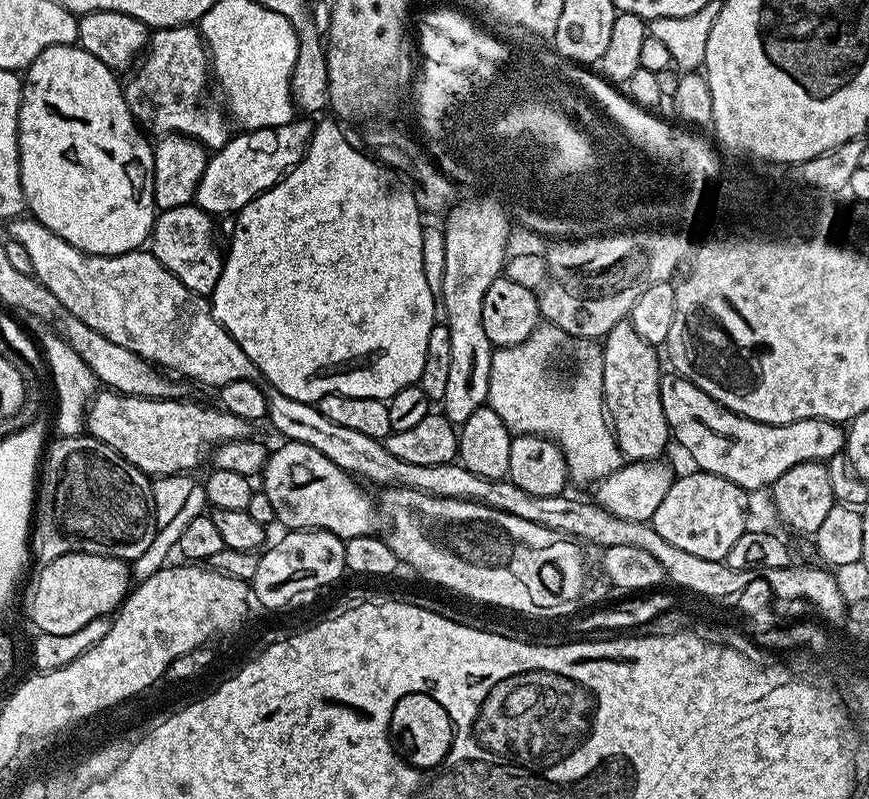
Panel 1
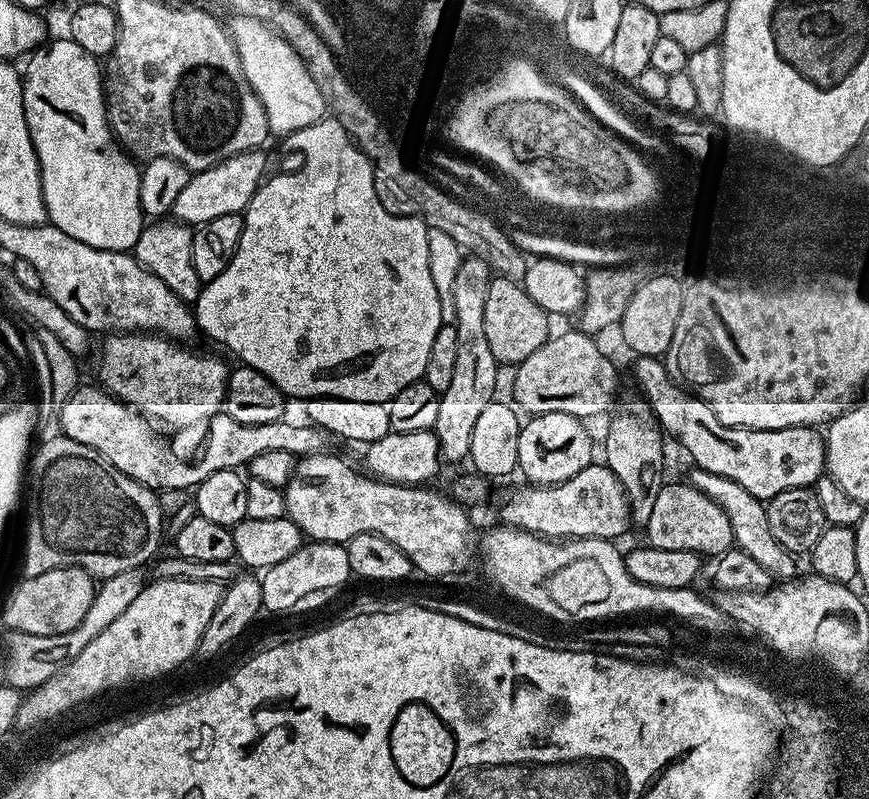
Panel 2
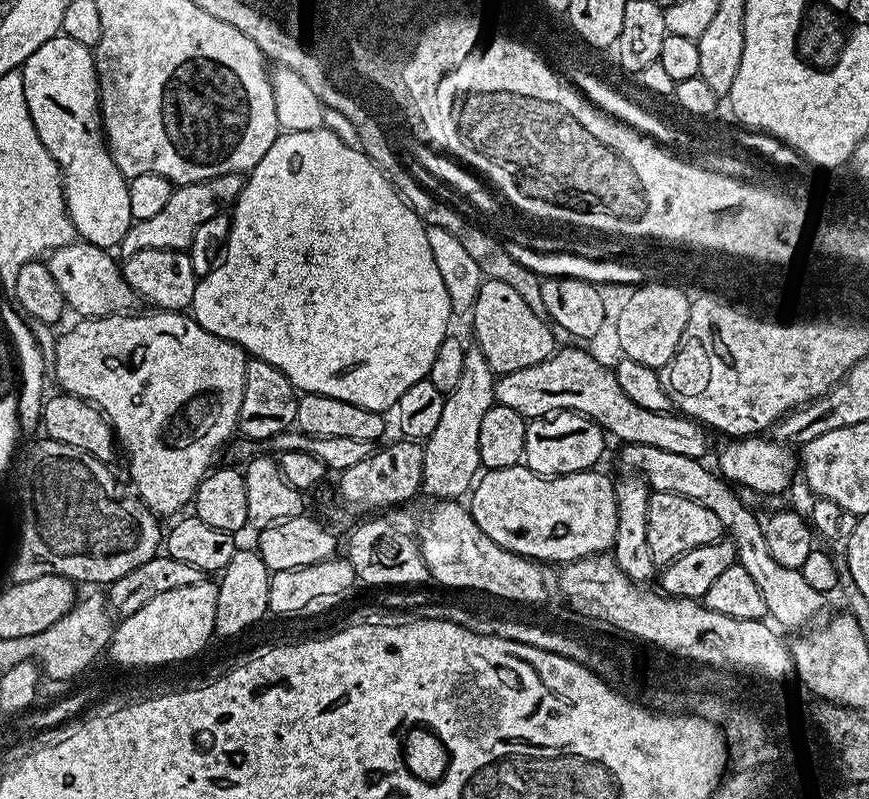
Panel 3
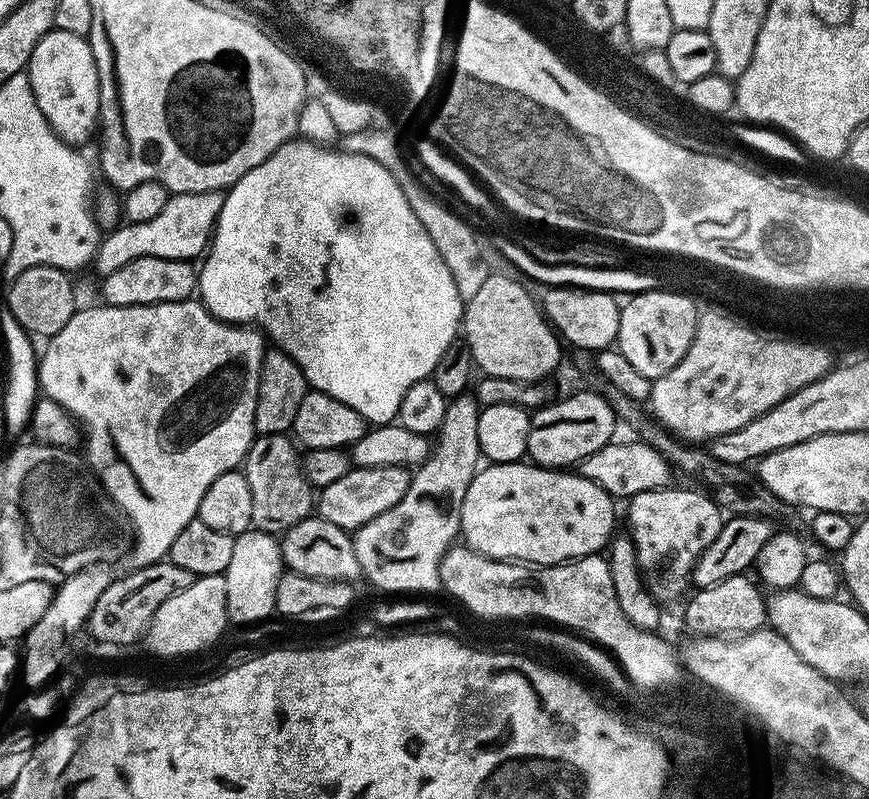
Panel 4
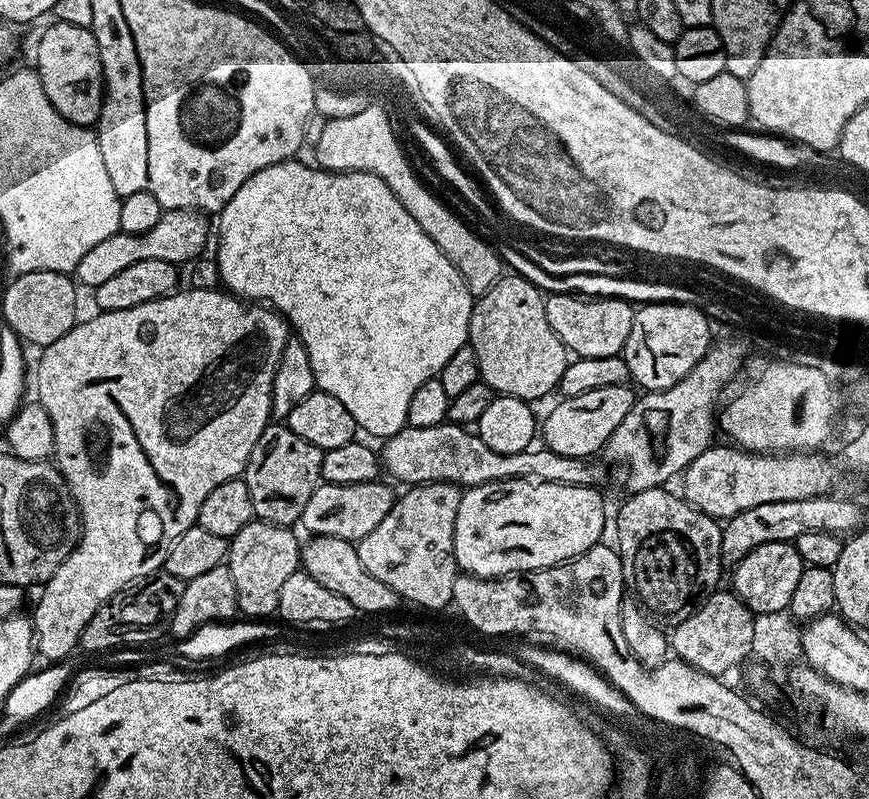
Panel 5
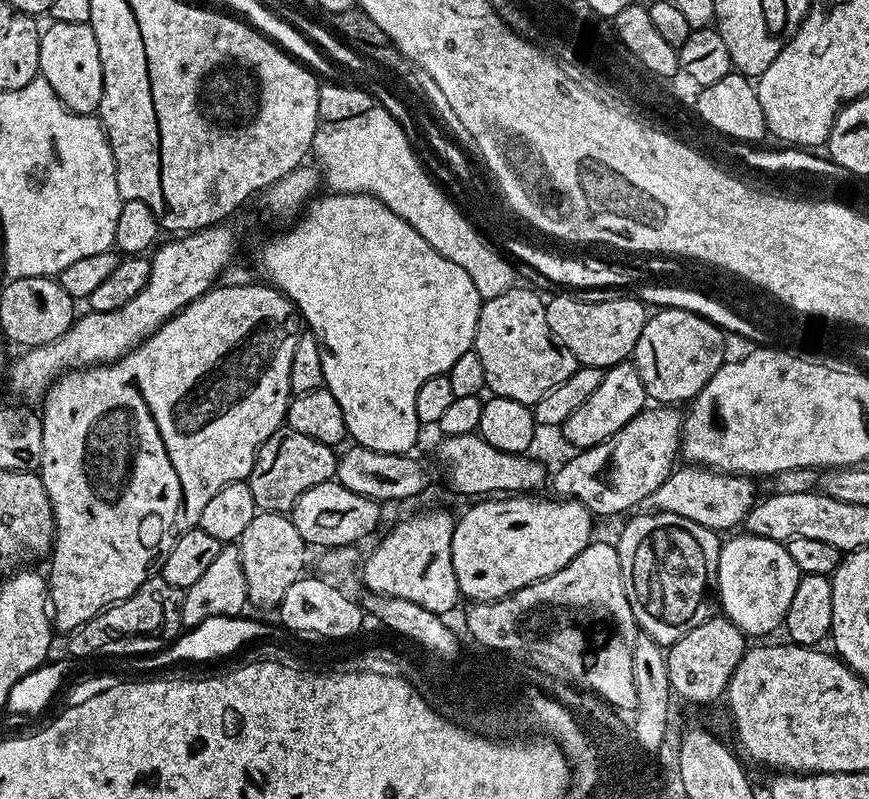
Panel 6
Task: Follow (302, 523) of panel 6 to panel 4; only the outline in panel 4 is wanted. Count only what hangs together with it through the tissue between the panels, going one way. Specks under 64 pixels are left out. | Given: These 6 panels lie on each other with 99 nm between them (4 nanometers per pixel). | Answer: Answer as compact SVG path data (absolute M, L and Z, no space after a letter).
M402 466L349 467L342 478L319 489L314 500L315 515L326 522L334 522L334 526L349 534L355 533L356 529L366 526L366 522L378 518L378 514L386 514L390 506L398 506L411 481L412 472Z

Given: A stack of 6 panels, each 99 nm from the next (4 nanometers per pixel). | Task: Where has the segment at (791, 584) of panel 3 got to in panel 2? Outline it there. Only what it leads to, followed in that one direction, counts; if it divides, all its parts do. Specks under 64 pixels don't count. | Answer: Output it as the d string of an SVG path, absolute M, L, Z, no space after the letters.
M693 467L691 471L688 480L692 487L706 494L706 498L710 498L718 506L722 506L726 518L730 518L730 530L735 547L741 552L750 554L750 558L754 558L754 562L758 562L758 566L766 569L777 581L787 582L793 579L793 553L786 551L778 539L774 538L767 518L765 501L750 494L750 490L738 486L738 482L730 482L730 478L722 478L721 475L710 474L709 471L697 467Z

